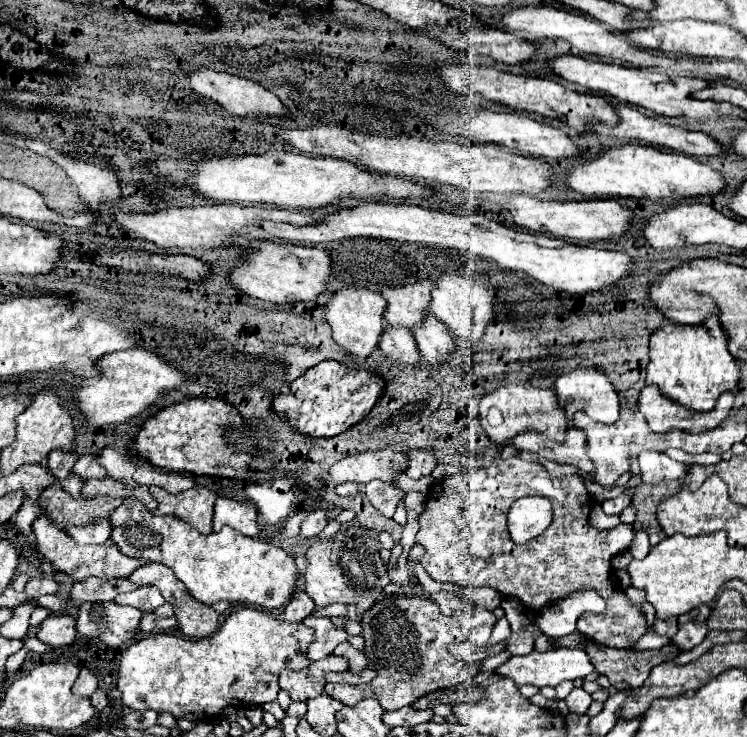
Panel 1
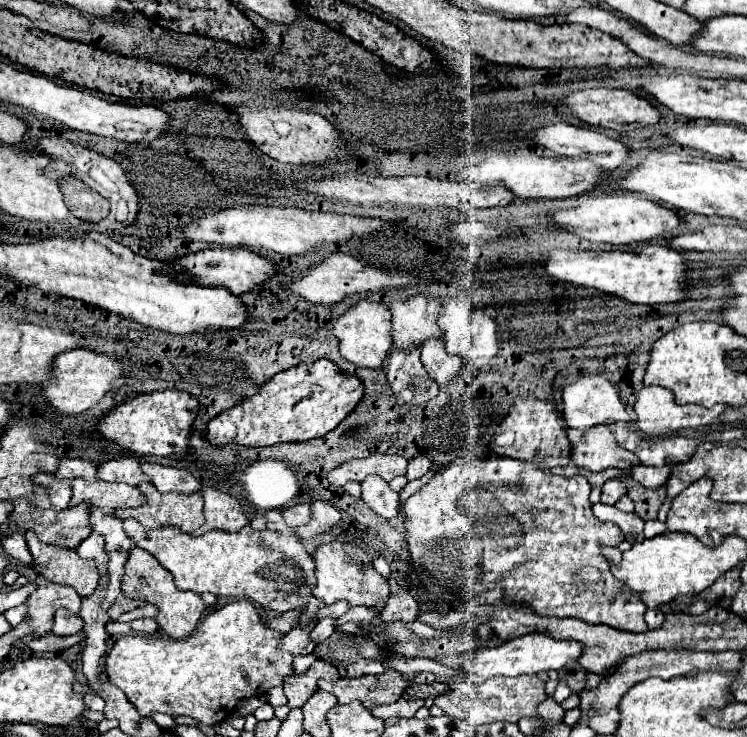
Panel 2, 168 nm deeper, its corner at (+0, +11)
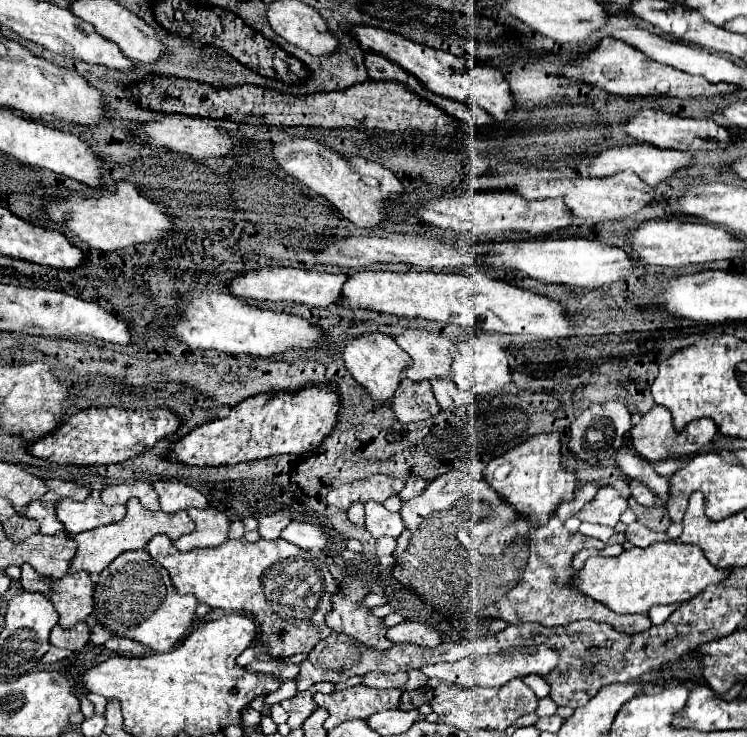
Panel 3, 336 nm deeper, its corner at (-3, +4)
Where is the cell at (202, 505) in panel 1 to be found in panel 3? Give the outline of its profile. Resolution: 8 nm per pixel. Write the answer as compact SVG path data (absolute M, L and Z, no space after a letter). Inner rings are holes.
M131 498L127 502L127 514L125 514L123 520L111 522L111 524L105 524L105 526L99 526L99 528L93 528L93 530L87 530L87 532L81 532L81 534L75 536L77 552L75 552L75 558L71 562L69 574L79 572L79 570L85 570L89 574L99 574L119 554L123 554L127 550L143 548L151 540L151 536L155 536L155 534L167 534L171 540L177 540L185 534L191 534L193 530L195 530L195 522L187 516L185 510L179 510L179 512L173 512L173 514L167 514L163 510L151 512L151 510L143 508L137 498Z

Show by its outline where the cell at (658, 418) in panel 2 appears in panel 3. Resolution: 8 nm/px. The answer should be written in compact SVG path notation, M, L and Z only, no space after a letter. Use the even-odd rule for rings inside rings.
M655 404L647 414L641 416L639 424L635 424L631 428L631 446L637 450L639 456L643 456L647 460L663 460L669 456L687 456L687 454L695 454L695 452L703 450L705 444L711 442L715 432L717 432L717 424L711 418L693 420L681 432L675 432L671 412L659 404Z

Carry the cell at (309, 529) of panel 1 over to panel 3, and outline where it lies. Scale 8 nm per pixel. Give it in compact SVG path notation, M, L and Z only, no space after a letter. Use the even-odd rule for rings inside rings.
M271 514L271 516L261 516L259 518L259 534L261 538L273 540L281 536L281 530L291 522L291 518L283 514Z

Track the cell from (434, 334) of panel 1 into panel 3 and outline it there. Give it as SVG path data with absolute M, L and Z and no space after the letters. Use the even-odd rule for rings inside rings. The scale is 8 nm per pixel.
M433 378L431 386L433 386L433 394L443 410L453 410L453 408L473 400L473 394L469 390L467 392L459 390L451 378Z

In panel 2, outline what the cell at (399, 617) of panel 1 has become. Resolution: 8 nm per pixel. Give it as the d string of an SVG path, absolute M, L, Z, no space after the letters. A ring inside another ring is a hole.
M386 671L382 675L366 675L360 679L338 679L336 683L318 681L320 689L334 693L338 705L360 701L366 709L398 701L408 685L410 681L402 679L398 671Z

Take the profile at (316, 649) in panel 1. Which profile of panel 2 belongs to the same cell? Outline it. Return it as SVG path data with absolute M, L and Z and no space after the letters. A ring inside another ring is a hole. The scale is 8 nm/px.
M294 627L288 635L282 637L280 649L292 653L292 655L308 655L314 651L314 643L310 641L310 631L302 631L300 627Z

